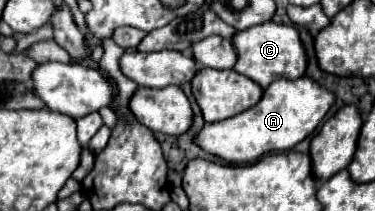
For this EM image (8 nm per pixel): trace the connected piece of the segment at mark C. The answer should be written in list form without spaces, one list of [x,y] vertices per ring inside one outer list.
[[[274,21],[254,25],[250,29],[238,31],[232,37],[232,45],[238,53],[234,71],[244,73],[244,77],[250,77],[262,89],[266,89],[270,85],[270,81],[276,81],[276,79],[298,79],[306,71],[304,47],[300,43],[298,31],[290,25],[278,25]]]

